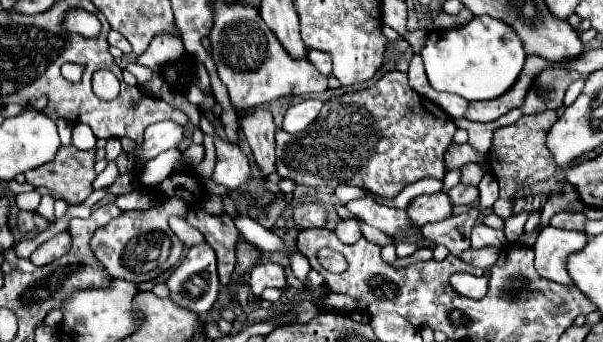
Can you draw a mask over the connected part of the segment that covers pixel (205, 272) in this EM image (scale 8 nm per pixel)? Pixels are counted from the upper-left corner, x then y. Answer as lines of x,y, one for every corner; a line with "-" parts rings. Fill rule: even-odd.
208,243
190,247
182,265
178,265
168,281
170,299
184,309
202,315
206,313
220,291
220,281
216,273
216,255

